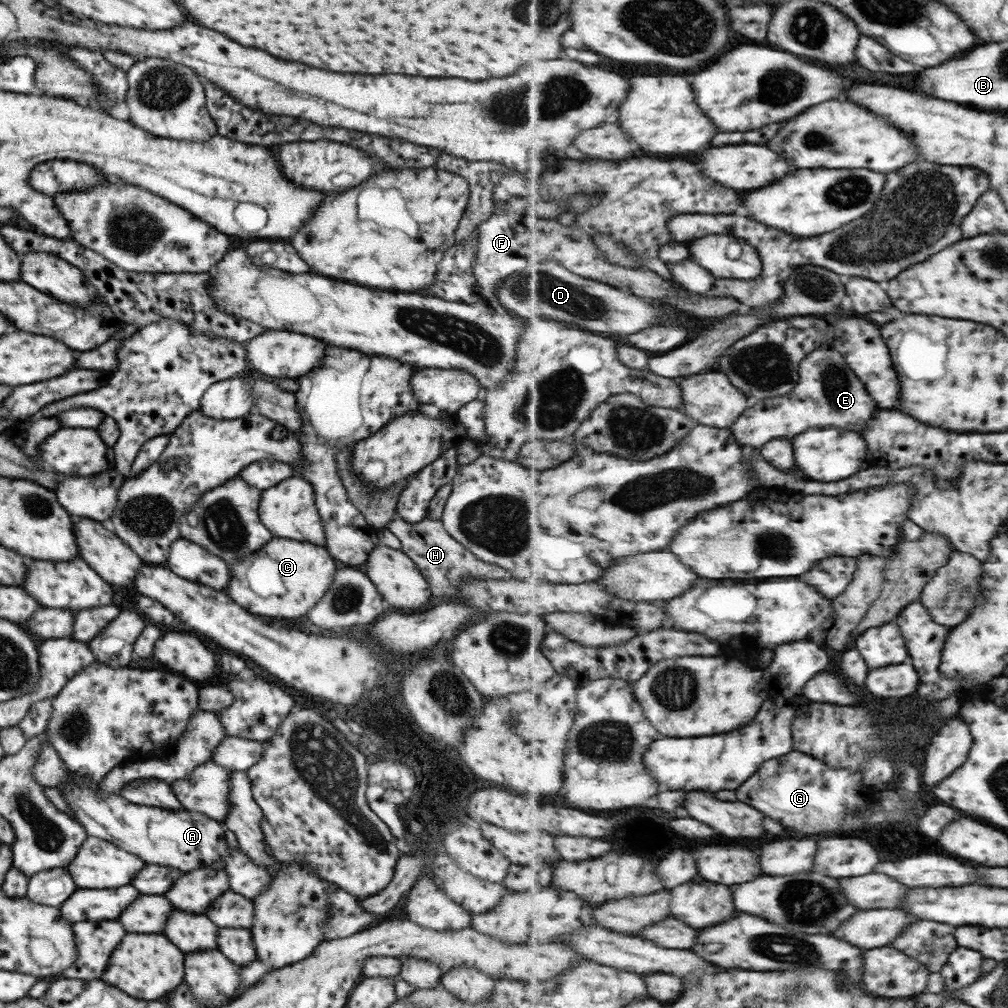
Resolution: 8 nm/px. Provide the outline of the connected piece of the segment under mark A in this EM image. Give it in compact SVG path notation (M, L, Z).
M96 661L85 669L81 668L73 678L67 680L59 693L51 698L53 710L46 720L43 734L47 736L47 742L55 749L64 767L70 772L70 778L74 780L72 785L58 791L77 822L85 829L87 836L115 844L117 848L133 853L145 864L169 866L181 873L209 867L213 862L222 860L230 890L252 900L268 887L271 874L263 865L252 863L246 854L238 848L232 849L227 844L224 837L225 828L221 822L193 811L166 810L131 804L120 795L103 794L98 789L101 779L115 765L121 764L127 756L132 754L153 756L163 754L165 749L173 750L187 728L188 718L198 709L198 690L193 682L173 672L165 674L159 670L111 668Z

